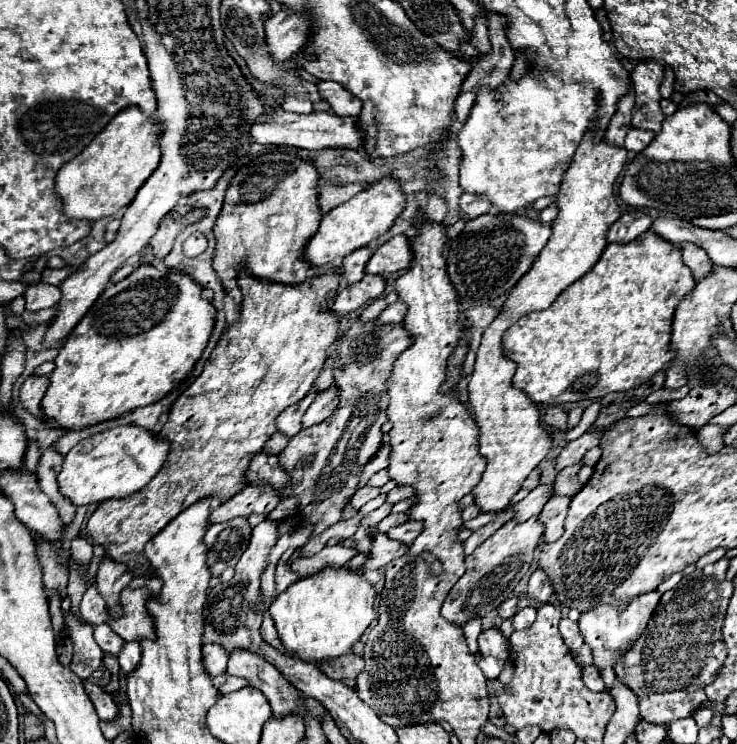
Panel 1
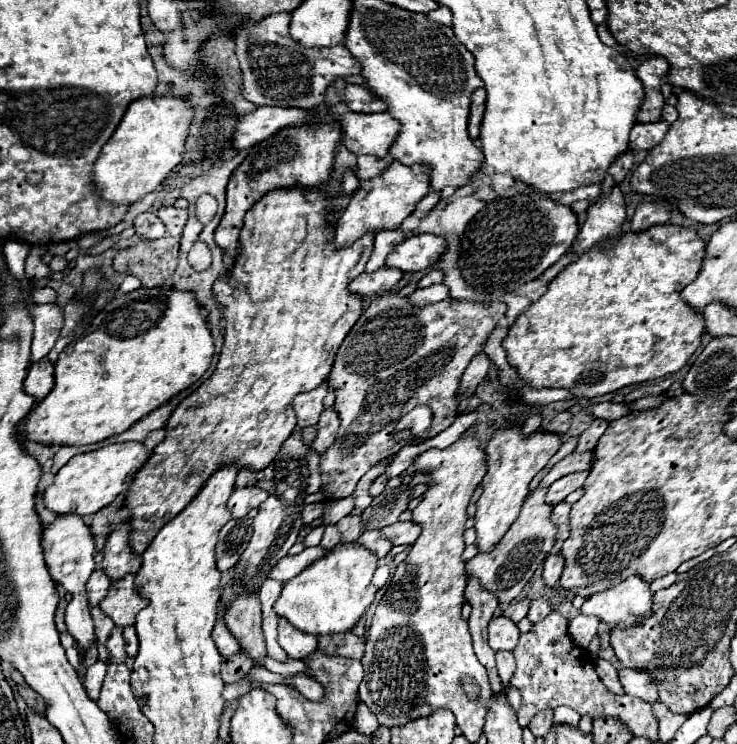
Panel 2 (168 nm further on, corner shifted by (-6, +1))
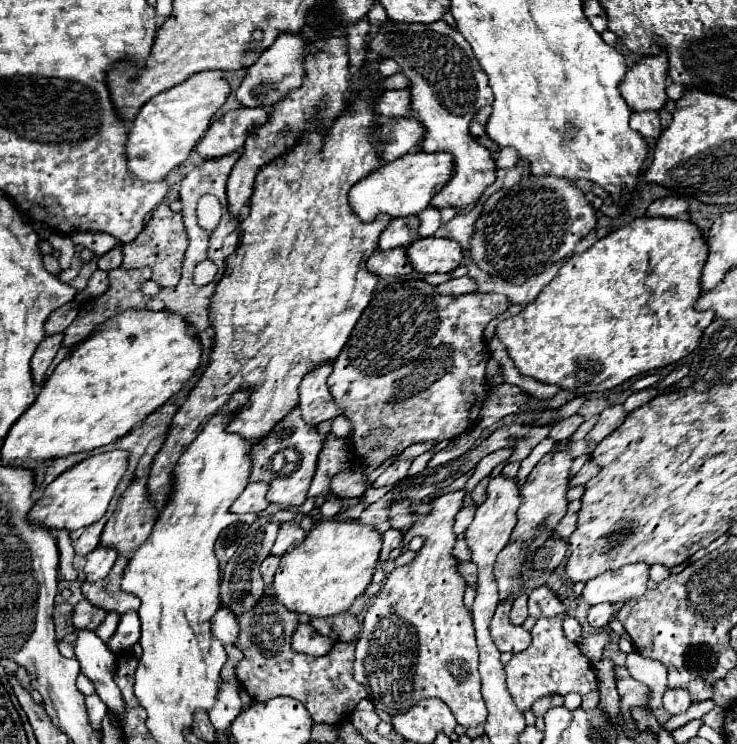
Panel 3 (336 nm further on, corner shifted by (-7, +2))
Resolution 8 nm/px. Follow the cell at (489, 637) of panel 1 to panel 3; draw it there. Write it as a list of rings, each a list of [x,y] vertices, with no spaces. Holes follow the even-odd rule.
[[[504,599],[504,601],[498,603],[496,615],[494,615],[492,625],[490,625],[490,631],[492,631],[492,639],[494,639],[496,647],[500,649],[500,653],[508,651],[508,653],[514,655],[514,653],[524,651],[530,645],[532,635],[524,627],[512,625],[508,621],[510,607],[512,607],[512,601],[508,601],[508,599]]]

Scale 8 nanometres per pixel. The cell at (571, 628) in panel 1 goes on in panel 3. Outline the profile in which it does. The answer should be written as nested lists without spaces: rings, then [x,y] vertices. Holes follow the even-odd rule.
[[[598,603],[598,605],[592,605],[588,609],[586,621],[594,627],[594,629],[606,629],[606,625],[610,623],[614,615],[614,605],[612,603]]]

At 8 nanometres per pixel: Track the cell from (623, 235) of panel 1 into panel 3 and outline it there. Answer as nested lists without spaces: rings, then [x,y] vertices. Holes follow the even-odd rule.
[[[664,197],[664,199],[656,199],[650,207],[648,207],[648,217],[676,217],[680,213],[688,211],[688,203],[680,197]]]

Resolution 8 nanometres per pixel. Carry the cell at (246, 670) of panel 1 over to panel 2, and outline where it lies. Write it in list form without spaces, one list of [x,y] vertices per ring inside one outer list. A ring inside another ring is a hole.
[[[239,596],[235,604],[229,606],[225,624],[229,632],[239,642],[241,650],[261,666],[259,660],[267,656],[265,640],[261,634],[261,602],[255,596]]]

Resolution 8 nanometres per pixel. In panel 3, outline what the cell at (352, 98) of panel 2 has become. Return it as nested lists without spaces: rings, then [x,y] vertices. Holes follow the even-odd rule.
[[[394,89],[394,91],[384,91],[376,99],[376,113],[384,119],[390,117],[410,117],[412,107],[410,107],[410,91],[408,89]]]

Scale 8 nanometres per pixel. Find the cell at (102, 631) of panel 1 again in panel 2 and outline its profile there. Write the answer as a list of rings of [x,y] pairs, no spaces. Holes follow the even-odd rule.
[[[91,608],[91,616],[95,622],[95,636],[97,636],[97,646],[99,646],[99,658],[107,662],[107,650],[105,650],[105,642],[111,636],[111,630],[115,628],[113,620],[101,612],[101,608]]]

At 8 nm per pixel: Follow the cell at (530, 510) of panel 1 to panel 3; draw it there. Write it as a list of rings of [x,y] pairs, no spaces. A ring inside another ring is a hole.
[[[588,459],[584,465],[582,465],[582,469],[580,469],[580,473],[574,477],[574,479],[570,479],[570,487],[574,487],[574,485],[580,485],[580,483],[586,483],[586,481],[590,481],[592,477],[596,477],[598,475],[598,471],[600,471],[600,467],[592,461],[592,459]]]

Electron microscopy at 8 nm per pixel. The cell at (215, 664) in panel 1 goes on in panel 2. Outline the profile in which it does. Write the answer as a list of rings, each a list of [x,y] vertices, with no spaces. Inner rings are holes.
[[[217,620],[215,628],[213,628],[213,642],[217,644],[219,654],[223,658],[229,658],[229,656],[233,656],[233,654],[239,652],[239,644],[233,640],[231,632],[227,632],[227,626],[225,626],[223,620]]]

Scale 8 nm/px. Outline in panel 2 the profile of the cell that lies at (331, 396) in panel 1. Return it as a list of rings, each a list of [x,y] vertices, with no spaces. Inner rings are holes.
[[[325,408],[317,422],[317,438],[313,442],[313,448],[319,454],[323,454],[325,448],[333,444],[337,430],[339,430],[339,414],[335,412],[335,408]]]

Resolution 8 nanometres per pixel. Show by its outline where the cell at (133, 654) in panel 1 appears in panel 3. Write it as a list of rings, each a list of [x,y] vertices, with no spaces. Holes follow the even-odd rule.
[[[128,611],[120,617],[118,629],[112,635],[112,639],[108,639],[108,649],[118,653],[122,649],[130,649],[136,641],[140,639],[140,619],[136,611]]]

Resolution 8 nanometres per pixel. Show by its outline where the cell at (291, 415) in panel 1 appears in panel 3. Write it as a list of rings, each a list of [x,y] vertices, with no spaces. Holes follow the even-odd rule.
[[[322,363],[312,369],[300,383],[300,411],[306,423],[318,425],[344,413],[338,407],[326,387],[326,379],[332,373],[332,363]]]

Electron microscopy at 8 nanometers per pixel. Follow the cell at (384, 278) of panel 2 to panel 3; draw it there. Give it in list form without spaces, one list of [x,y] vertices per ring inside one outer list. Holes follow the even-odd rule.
[[[396,247],[392,251],[376,249],[368,263],[368,271],[376,273],[378,277],[392,277],[392,275],[408,275],[412,273],[412,263],[406,257],[406,247]]]

